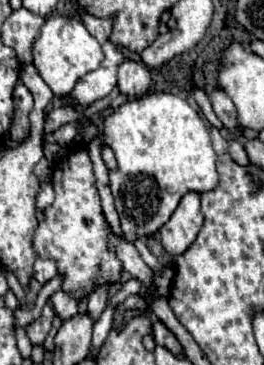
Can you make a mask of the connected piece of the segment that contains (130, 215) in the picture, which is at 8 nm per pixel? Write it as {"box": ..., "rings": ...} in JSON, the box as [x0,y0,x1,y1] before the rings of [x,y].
{"box":[103,94,219,242],"rings":[[[145,94],[139,100],[121,104],[107,120],[103,142],[113,148],[117,156],[119,170],[109,172],[111,192],[115,196],[115,206],[121,218],[123,236],[133,242],[137,236],[149,236],[157,232],[173,214],[179,200],[187,192],[203,194],[219,186],[219,174],[215,170],[215,150],[211,144],[211,132],[205,124],[205,118],[193,110],[187,100],[181,100],[173,94]]]}

